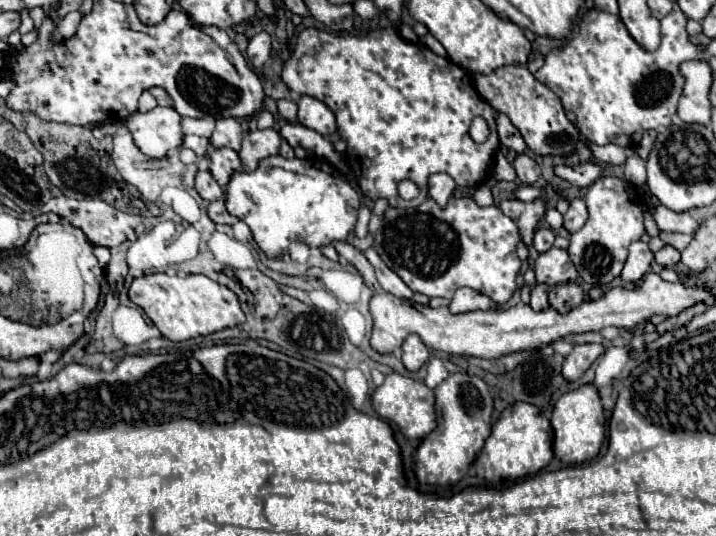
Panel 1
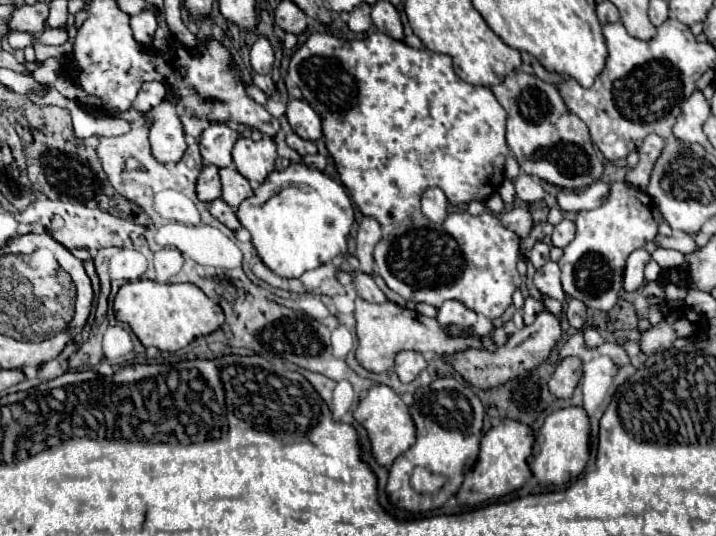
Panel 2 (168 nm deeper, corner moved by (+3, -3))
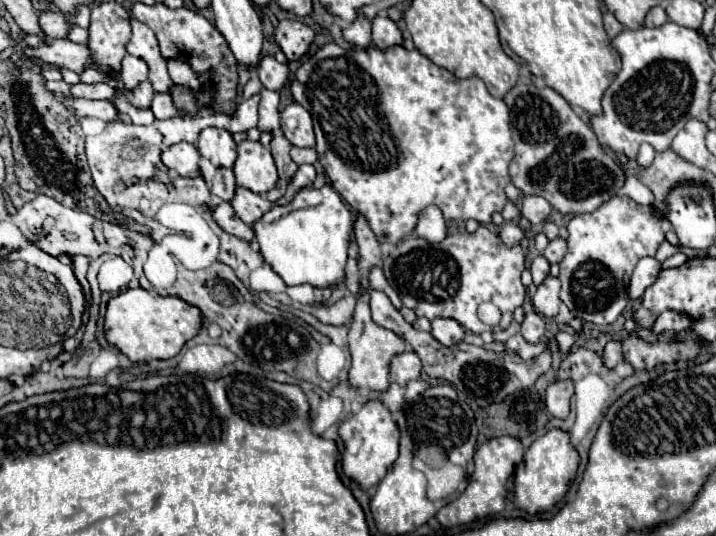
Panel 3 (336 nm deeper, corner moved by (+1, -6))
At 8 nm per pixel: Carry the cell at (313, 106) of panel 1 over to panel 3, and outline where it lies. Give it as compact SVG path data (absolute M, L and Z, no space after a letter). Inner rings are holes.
M290 103L282 111L282 133L296 147L314 147L314 129L312 117L300 103Z

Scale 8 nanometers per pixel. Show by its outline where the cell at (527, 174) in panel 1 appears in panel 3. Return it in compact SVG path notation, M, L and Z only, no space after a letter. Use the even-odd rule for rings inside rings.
M524 195L522 197L522 217L526 217L530 223L542 223L550 217L552 207L548 205L548 201L544 201L544 197L532 197L532 195Z

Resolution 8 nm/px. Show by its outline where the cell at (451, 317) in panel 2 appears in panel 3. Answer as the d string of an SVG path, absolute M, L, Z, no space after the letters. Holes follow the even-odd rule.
M436 317L432 321L432 335L442 343L442 345L454 345L464 341L466 329L456 321L456 319L446 319L446 317Z

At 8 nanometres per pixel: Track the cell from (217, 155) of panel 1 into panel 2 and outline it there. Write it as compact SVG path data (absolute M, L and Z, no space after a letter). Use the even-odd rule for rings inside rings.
M222 168L220 178L222 178L222 198L234 210L240 206L240 202L254 194L246 178L238 174L234 168Z

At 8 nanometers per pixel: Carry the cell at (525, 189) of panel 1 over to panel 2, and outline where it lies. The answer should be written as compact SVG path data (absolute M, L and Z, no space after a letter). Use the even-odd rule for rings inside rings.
M598 180L592 186L588 186L586 190L580 190L574 194L570 194L570 190L560 190L558 204L566 212L580 212L580 210L598 208L600 204L604 204L608 200L608 194L610 194L610 184L604 180Z

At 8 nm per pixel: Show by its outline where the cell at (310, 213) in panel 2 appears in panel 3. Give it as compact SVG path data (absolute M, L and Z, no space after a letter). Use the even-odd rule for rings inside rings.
M330 183L316 189L312 185L300 189L286 205L274 205L254 225L254 233L260 245L264 261L282 277L286 285L310 283L314 287L326 287L344 279L344 267L348 259L348 241L354 227L354 219L342 197ZM302 201L302 207L292 205Z

